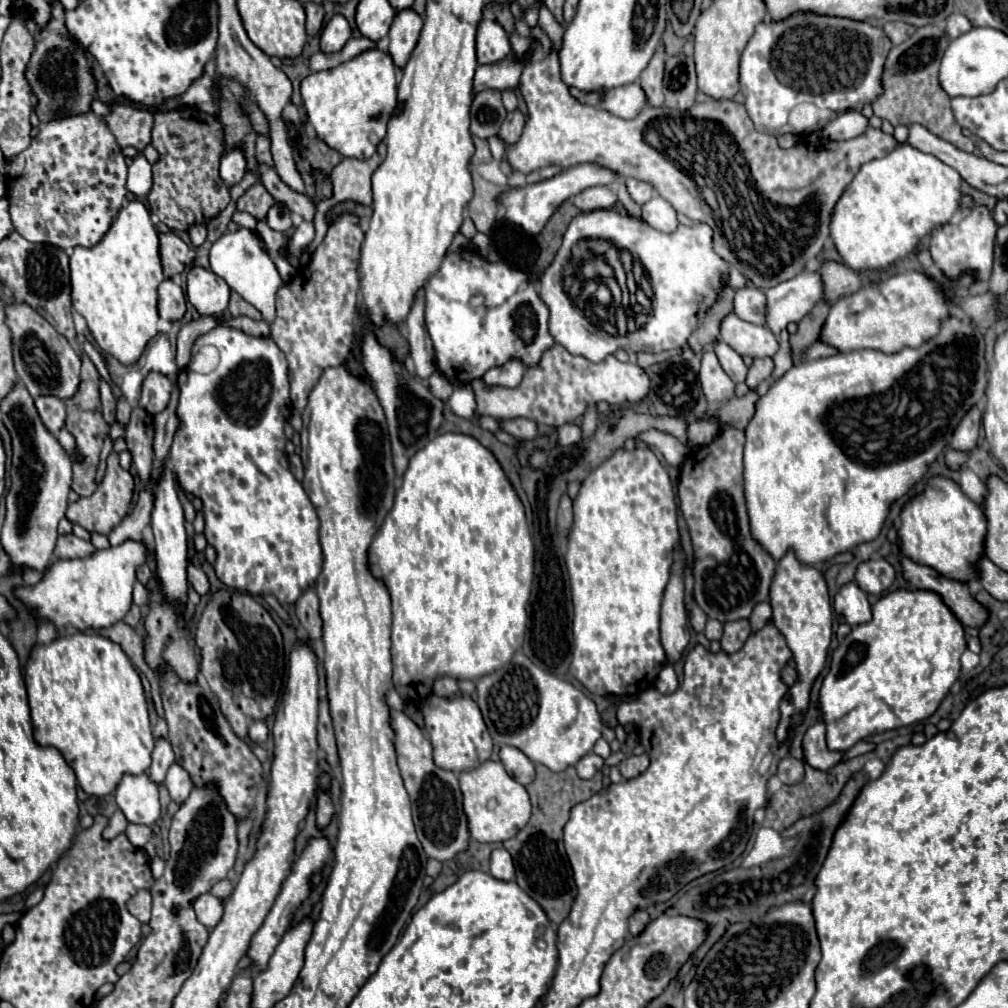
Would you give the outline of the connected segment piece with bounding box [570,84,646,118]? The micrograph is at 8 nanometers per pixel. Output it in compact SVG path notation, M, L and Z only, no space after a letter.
M628 84L628 86L618 86L616 90L608 90L604 98L600 98L600 94L580 94L580 90L572 90L572 86L570 94L580 104L598 106L618 118L634 118L646 104L646 96L638 84Z

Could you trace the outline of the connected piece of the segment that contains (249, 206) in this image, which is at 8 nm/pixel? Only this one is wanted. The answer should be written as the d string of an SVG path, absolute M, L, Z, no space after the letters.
M256 182L254 186L248 188L248 192L238 200L238 210L250 212L254 218L266 220L268 208L274 204L274 198L266 192L262 182Z

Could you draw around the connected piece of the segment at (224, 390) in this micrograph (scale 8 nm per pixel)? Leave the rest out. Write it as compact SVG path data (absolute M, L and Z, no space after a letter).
M226 326L202 334L194 342L194 348L204 344L212 344L220 350L220 364L210 374L184 372L184 376L178 378L180 396L176 414L180 430L174 434L168 462L176 474L178 486L202 500L206 522L204 536L216 550L216 576L228 588L252 596L266 592L276 596L280 604L292 604L304 590L316 586L316 578L322 570L322 548L316 510L302 484L290 472L284 452L284 424L292 412L286 356L272 338L256 338L242 330L226 330Z

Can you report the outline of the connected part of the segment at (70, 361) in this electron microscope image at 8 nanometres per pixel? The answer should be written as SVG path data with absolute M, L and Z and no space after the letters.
M26 302L18 304L4 304L6 310L6 326L12 332L12 350L14 350L14 368L18 372L18 378L28 388L28 392L36 398L42 394L52 394L62 400L72 398L72 394L78 390L80 382L80 358L70 348L68 340L54 330L52 324L48 324L32 306Z

